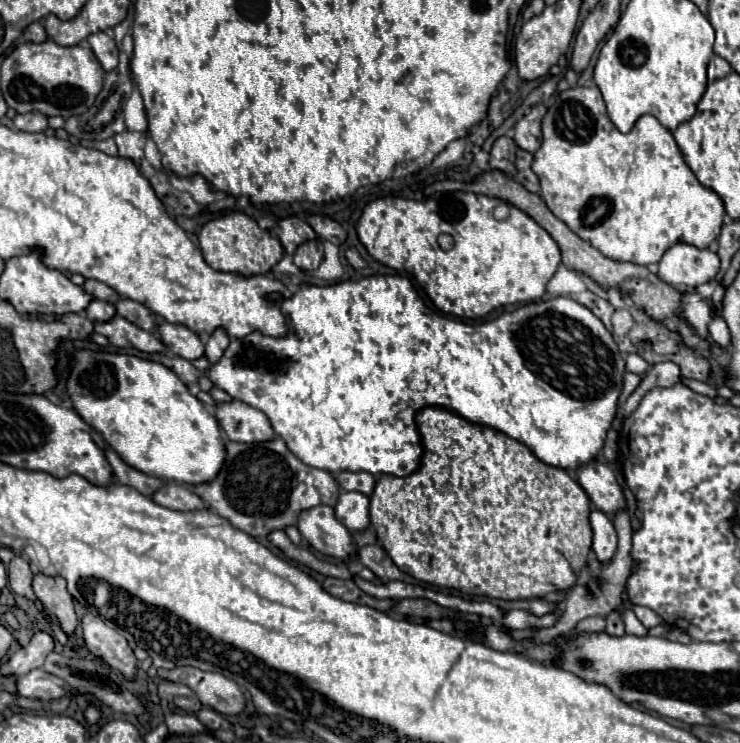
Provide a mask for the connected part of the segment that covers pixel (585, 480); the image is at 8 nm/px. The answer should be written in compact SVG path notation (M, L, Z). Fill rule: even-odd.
M594 460L584 468L578 468L578 482L590 496L596 510L602 510L610 518L626 508L624 492L614 476L614 472L602 462ZM582 478L582 482L580 482Z

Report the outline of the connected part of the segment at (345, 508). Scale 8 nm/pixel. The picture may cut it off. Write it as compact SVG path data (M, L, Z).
M342 492L336 504L336 518L350 530L366 530L370 524L370 498L362 492Z

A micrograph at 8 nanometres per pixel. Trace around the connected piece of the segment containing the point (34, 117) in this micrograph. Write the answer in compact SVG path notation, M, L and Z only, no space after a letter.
M28 112L28 114L16 114L14 116L14 130L22 132L44 132L48 128L48 118L40 112Z

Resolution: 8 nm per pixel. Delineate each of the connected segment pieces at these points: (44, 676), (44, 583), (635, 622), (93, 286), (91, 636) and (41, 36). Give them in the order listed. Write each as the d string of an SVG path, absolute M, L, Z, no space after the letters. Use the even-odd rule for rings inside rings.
M36 668L24 676L16 678L16 688L20 696L34 700L54 700L64 696L64 684L56 680L56 676L48 676L48 672Z
M36 574L32 588L34 588L36 598L58 616L62 630L68 636L72 636L76 628L76 614L74 614L72 596L68 596L64 578L50 578L44 574Z
M624 608L622 616L624 616L624 624L626 624L626 632L628 632L628 634L634 634L634 636L646 636L646 634L648 634L648 630L646 630L646 628L640 624L640 620L634 616L632 608Z
M86 280L84 290L86 290L88 294L92 294L94 298L104 300L104 302L110 302L110 304L116 304L116 302L120 300L120 296L118 296L116 290L112 290L110 286L106 286L106 284L102 284L102 282L96 282L96 280Z
M86 614L82 618L82 628L84 628L84 642L88 644L88 650L92 654L106 660L126 678L132 678L136 674L136 658L134 652L128 648L124 636L108 628L98 616L92 614Z
M32 22L26 30L24 30L24 40L28 42L34 42L34 44L42 44L48 40L48 34L42 26L42 22Z

